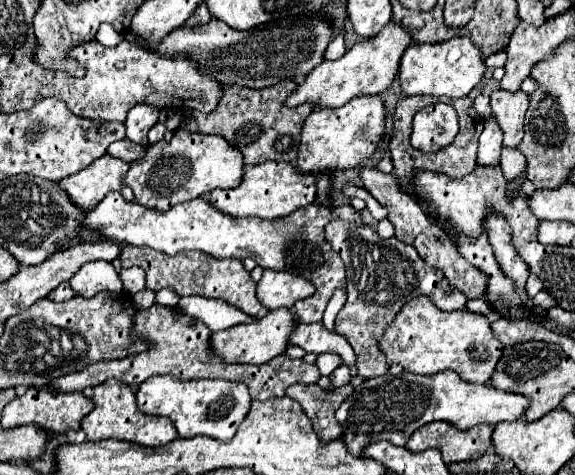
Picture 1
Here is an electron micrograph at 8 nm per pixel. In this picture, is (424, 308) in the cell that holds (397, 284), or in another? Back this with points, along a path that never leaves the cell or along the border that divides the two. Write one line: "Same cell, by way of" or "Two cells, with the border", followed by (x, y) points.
Two cells, with the border (387, 328), (390, 321), (394, 320), (395, 314), (409, 300), (417, 298), (417, 296), (427, 296), (437, 308), (444, 311), (464, 309)

